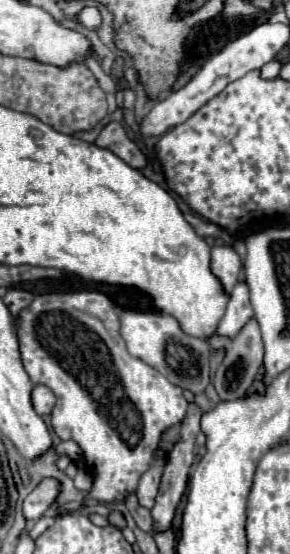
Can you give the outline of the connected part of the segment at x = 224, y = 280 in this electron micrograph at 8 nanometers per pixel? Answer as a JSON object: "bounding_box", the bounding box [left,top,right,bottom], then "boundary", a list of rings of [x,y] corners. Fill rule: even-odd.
{"bounding_box":[212,245,242,293],"boundary":[[[216,245],[212,247],[212,273],[220,279],[226,293],[232,291],[232,287],[238,283],[238,275],[242,269],[242,259],[234,251],[234,247],[228,245]]]}

